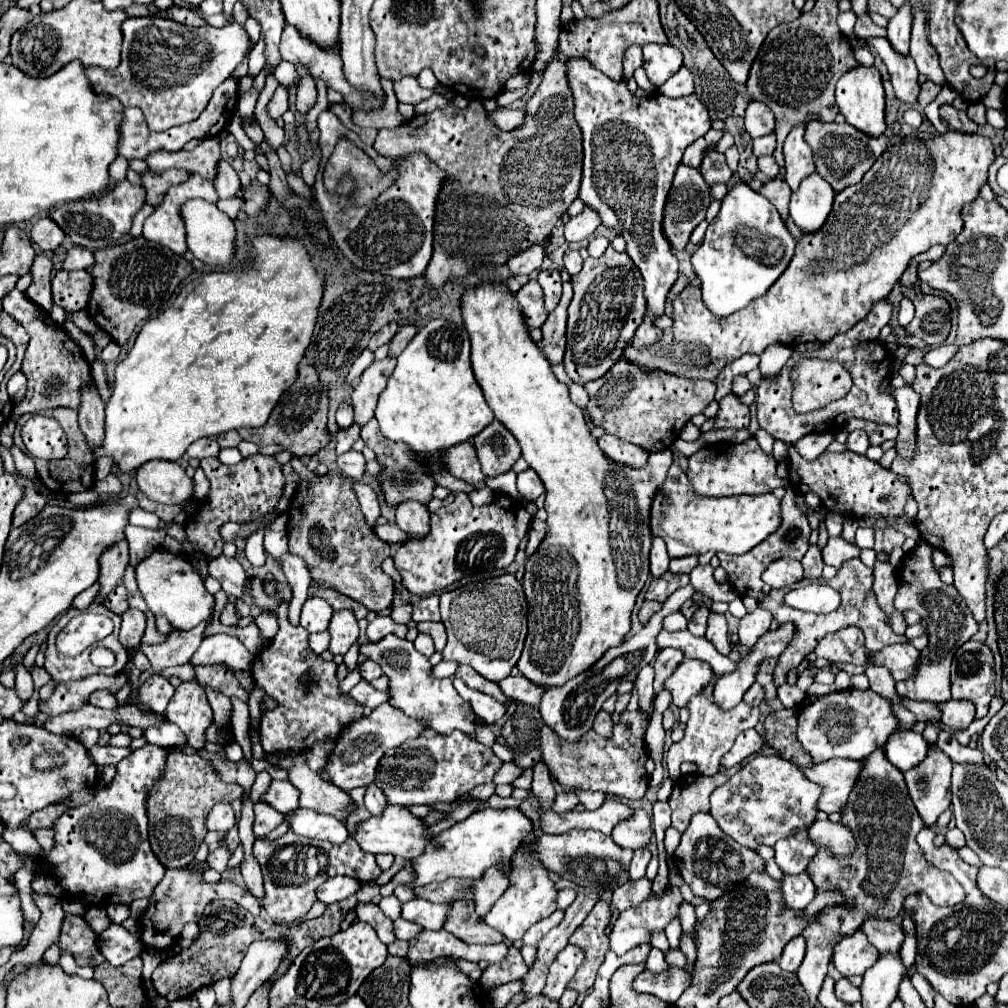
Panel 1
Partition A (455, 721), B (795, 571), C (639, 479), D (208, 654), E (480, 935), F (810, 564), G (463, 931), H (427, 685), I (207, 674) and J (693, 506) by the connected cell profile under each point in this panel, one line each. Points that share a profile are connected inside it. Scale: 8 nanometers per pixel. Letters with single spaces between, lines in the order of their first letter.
A H
B
C
D
E G
F
I
J

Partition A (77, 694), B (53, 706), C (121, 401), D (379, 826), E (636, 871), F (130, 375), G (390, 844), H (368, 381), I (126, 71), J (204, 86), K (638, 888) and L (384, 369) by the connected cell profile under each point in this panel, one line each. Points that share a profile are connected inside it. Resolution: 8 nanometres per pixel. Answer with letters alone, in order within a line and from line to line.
A B
C F
D G
E
H L
I J
K

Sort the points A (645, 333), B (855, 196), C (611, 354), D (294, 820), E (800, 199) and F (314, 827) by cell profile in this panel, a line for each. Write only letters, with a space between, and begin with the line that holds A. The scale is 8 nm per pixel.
A
B
C
D F
E

